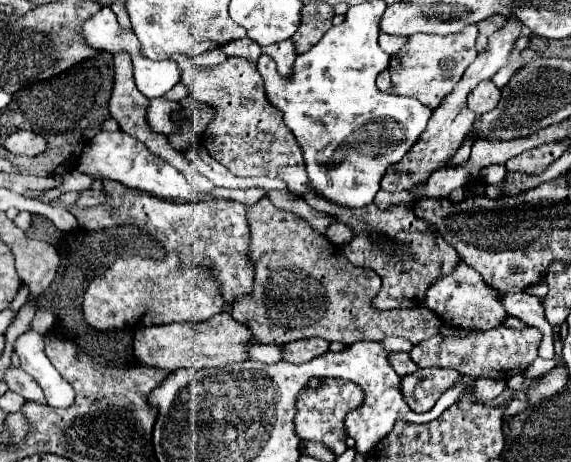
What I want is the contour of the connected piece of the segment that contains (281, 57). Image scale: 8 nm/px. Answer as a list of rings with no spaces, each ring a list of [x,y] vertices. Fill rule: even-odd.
[[[283,40],[283,42],[277,42],[277,44],[263,46],[263,54],[271,56],[277,62],[277,72],[279,74],[289,74],[291,66],[293,66],[293,62],[297,58],[291,40]]]

